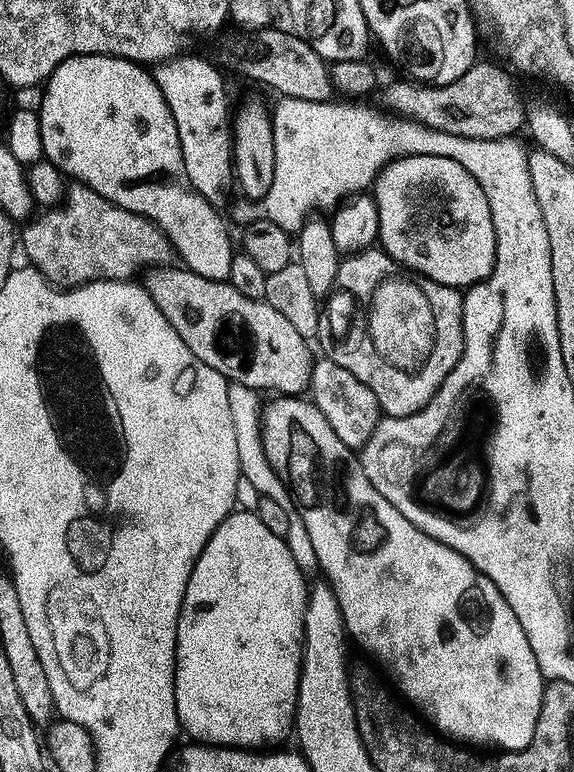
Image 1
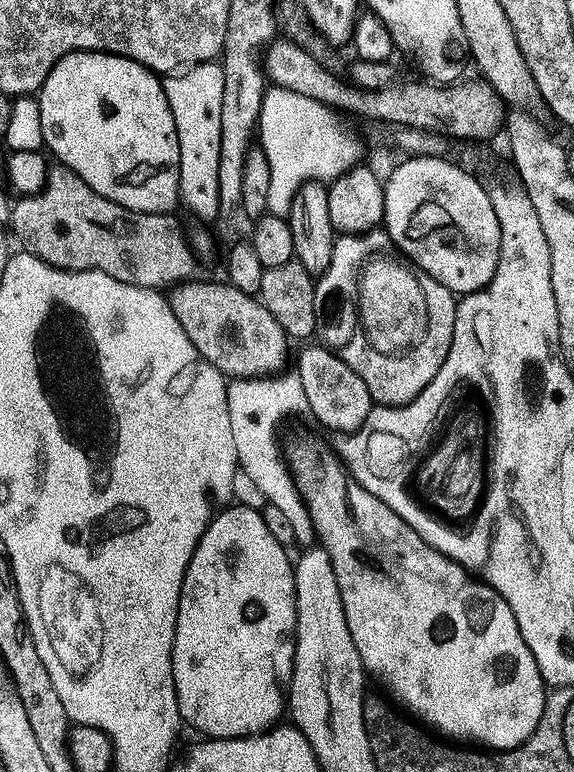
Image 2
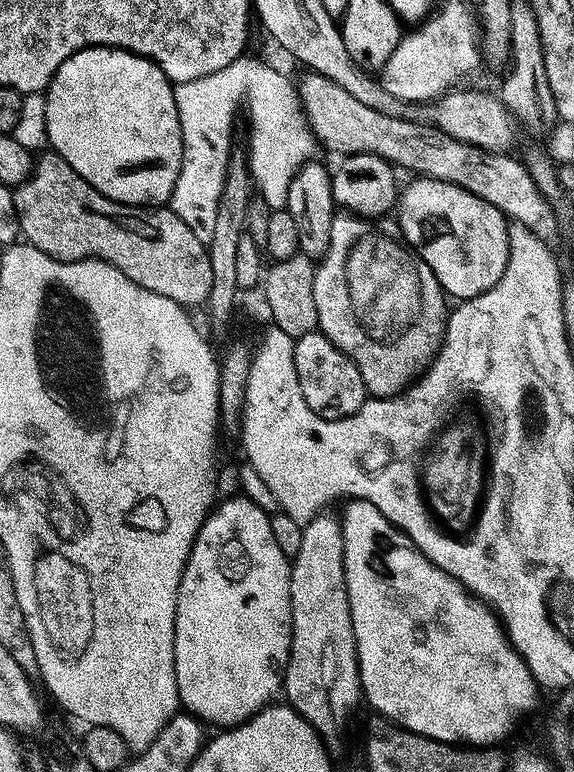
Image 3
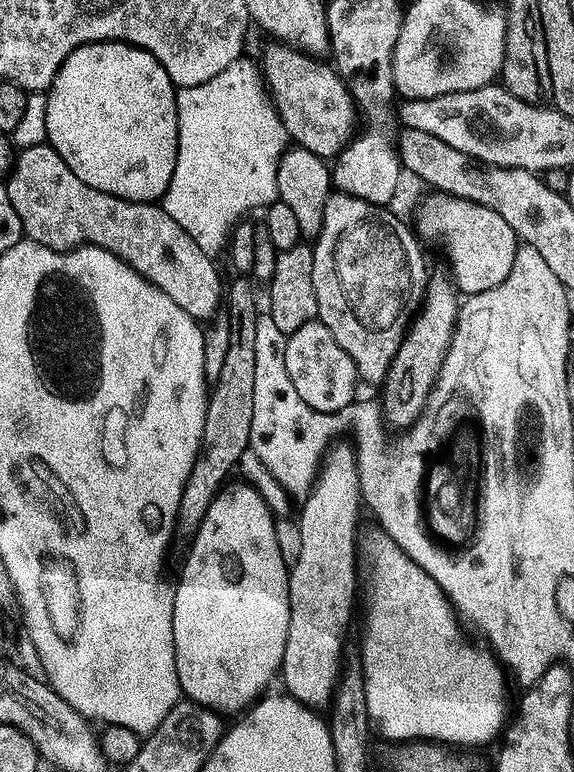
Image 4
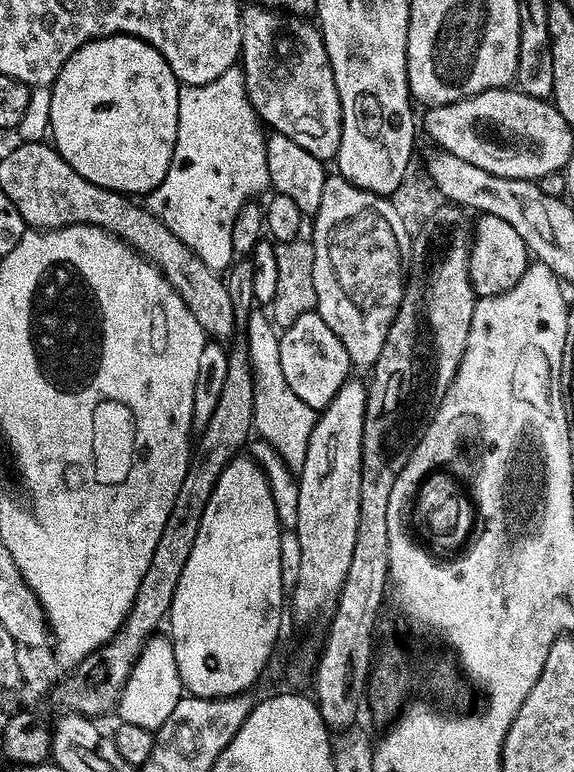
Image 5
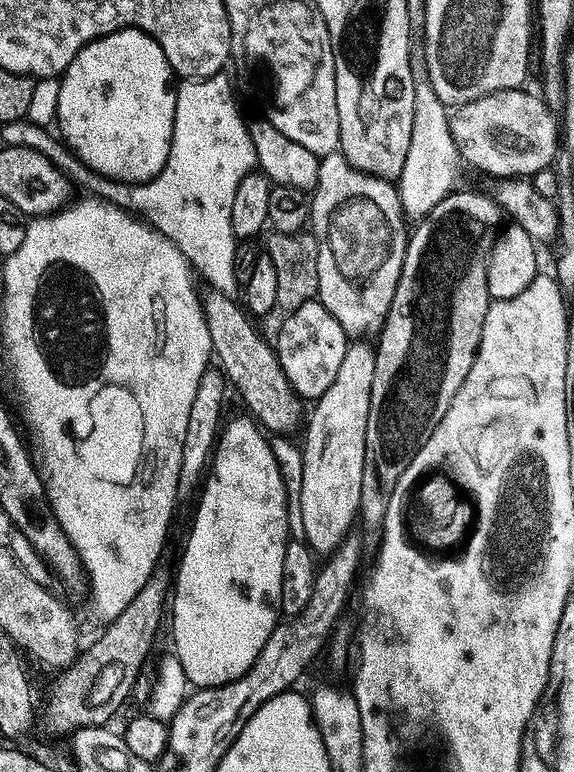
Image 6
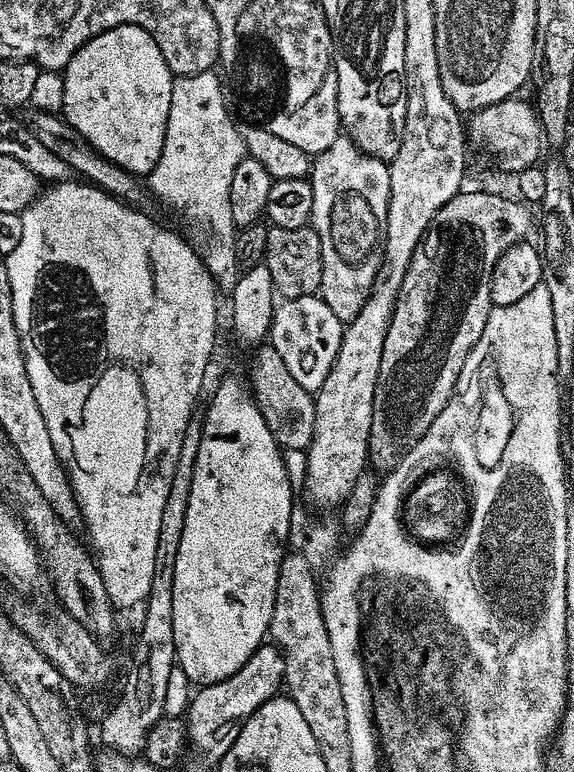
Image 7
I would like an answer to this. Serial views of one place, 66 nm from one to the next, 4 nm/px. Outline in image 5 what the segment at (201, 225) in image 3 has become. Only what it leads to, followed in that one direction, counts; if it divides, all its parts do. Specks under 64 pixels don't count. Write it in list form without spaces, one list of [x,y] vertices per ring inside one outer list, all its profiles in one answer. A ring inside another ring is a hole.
[[[239,67],[218,74],[214,82],[189,84],[181,87],[178,94],[178,138],[174,146],[174,158],[166,178],[154,191],[147,193],[146,207],[154,218],[158,218],[176,238],[182,241],[210,270],[224,274],[234,263],[232,250],[232,231],[238,210],[249,203],[268,183],[268,155],[266,154],[265,129],[261,117],[252,109],[248,101],[248,91],[244,89],[244,74]]]

